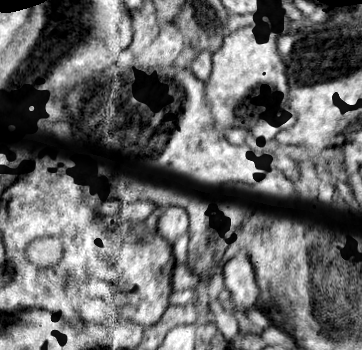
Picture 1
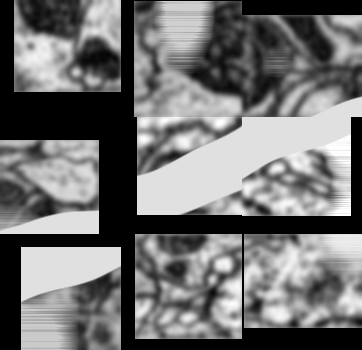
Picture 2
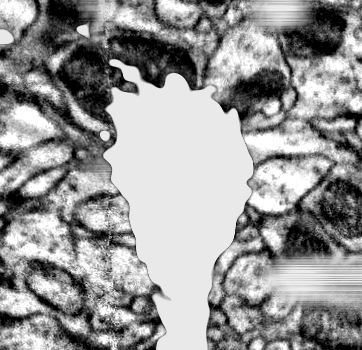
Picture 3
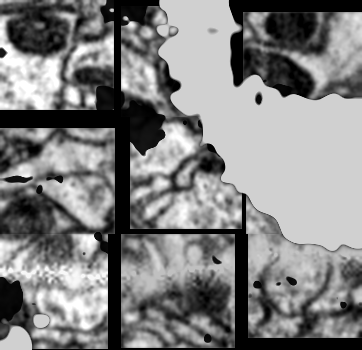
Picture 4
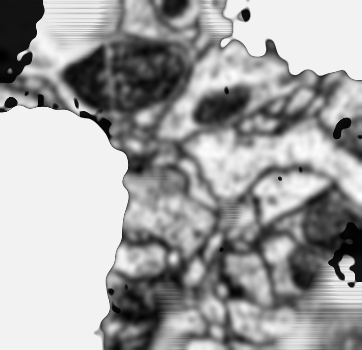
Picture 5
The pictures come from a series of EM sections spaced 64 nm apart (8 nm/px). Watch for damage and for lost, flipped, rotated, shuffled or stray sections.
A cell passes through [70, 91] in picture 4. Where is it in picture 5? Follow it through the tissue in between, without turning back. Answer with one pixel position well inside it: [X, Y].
[303, 98]

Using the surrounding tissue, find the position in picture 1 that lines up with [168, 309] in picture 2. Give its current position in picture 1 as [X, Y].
[208, 283]

